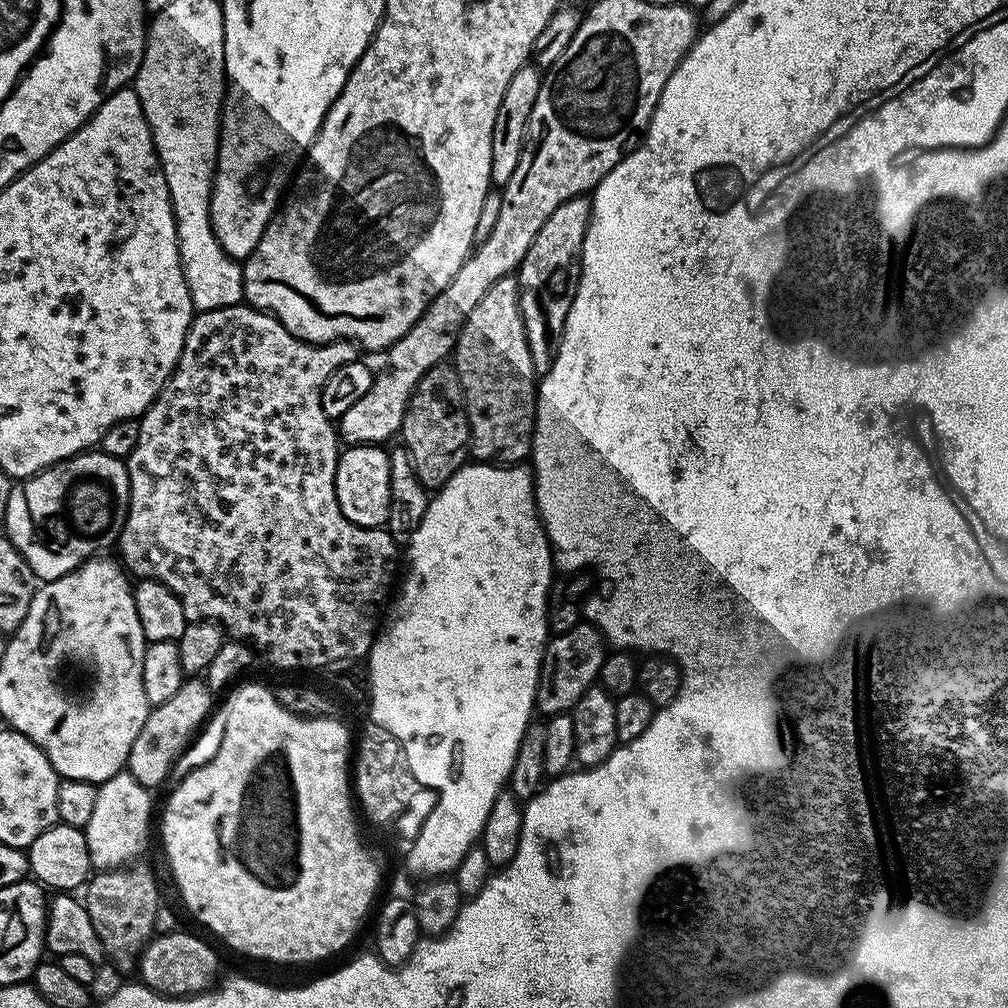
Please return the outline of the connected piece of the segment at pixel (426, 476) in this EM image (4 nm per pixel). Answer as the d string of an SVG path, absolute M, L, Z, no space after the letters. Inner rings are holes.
M445 362L436 364L418 382L412 391L404 421L398 433L403 447L414 462L414 470L429 490L439 490L453 474L463 468L470 456L468 415L464 409L464 391L455 367Z

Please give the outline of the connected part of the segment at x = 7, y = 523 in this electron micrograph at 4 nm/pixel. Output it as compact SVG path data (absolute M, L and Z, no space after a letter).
M99 450L81 452L79 456L72 456L45 468L43 472L21 479L10 494L10 506L6 506L2 528L22 558L26 558L37 581L57 580L73 572L85 560L103 553L100 552L103 548L111 544L113 547L119 541L120 528L128 516L129 494L128 465L125 461Z

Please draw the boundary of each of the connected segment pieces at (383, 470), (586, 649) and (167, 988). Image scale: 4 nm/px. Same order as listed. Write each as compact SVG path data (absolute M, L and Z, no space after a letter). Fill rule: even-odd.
M353 444L336 459L334 490L342 514L363 528L382 528L390 514L390 458L379 444Z
M581 622L574 626L574 630L566 630L566 634L552 636L544 648L535 707L539 711L541 708L548 718L560 713L571 713L584 691L597 683L605 655L605 638L591 622Z
M182 930L153 935L144 945L138 961L139 979L162 996L196 996L199 992L209 991L217 983L219 968L220 960L215 950L206 941Z

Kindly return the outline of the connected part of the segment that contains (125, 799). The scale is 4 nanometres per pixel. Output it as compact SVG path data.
M126 770L114 774L97 787L98 798L94 802L94 814L84 828L86 846L90 850L92 867L111 870L131 865L144 852L148 844L148 827L152 824L152 796Z

